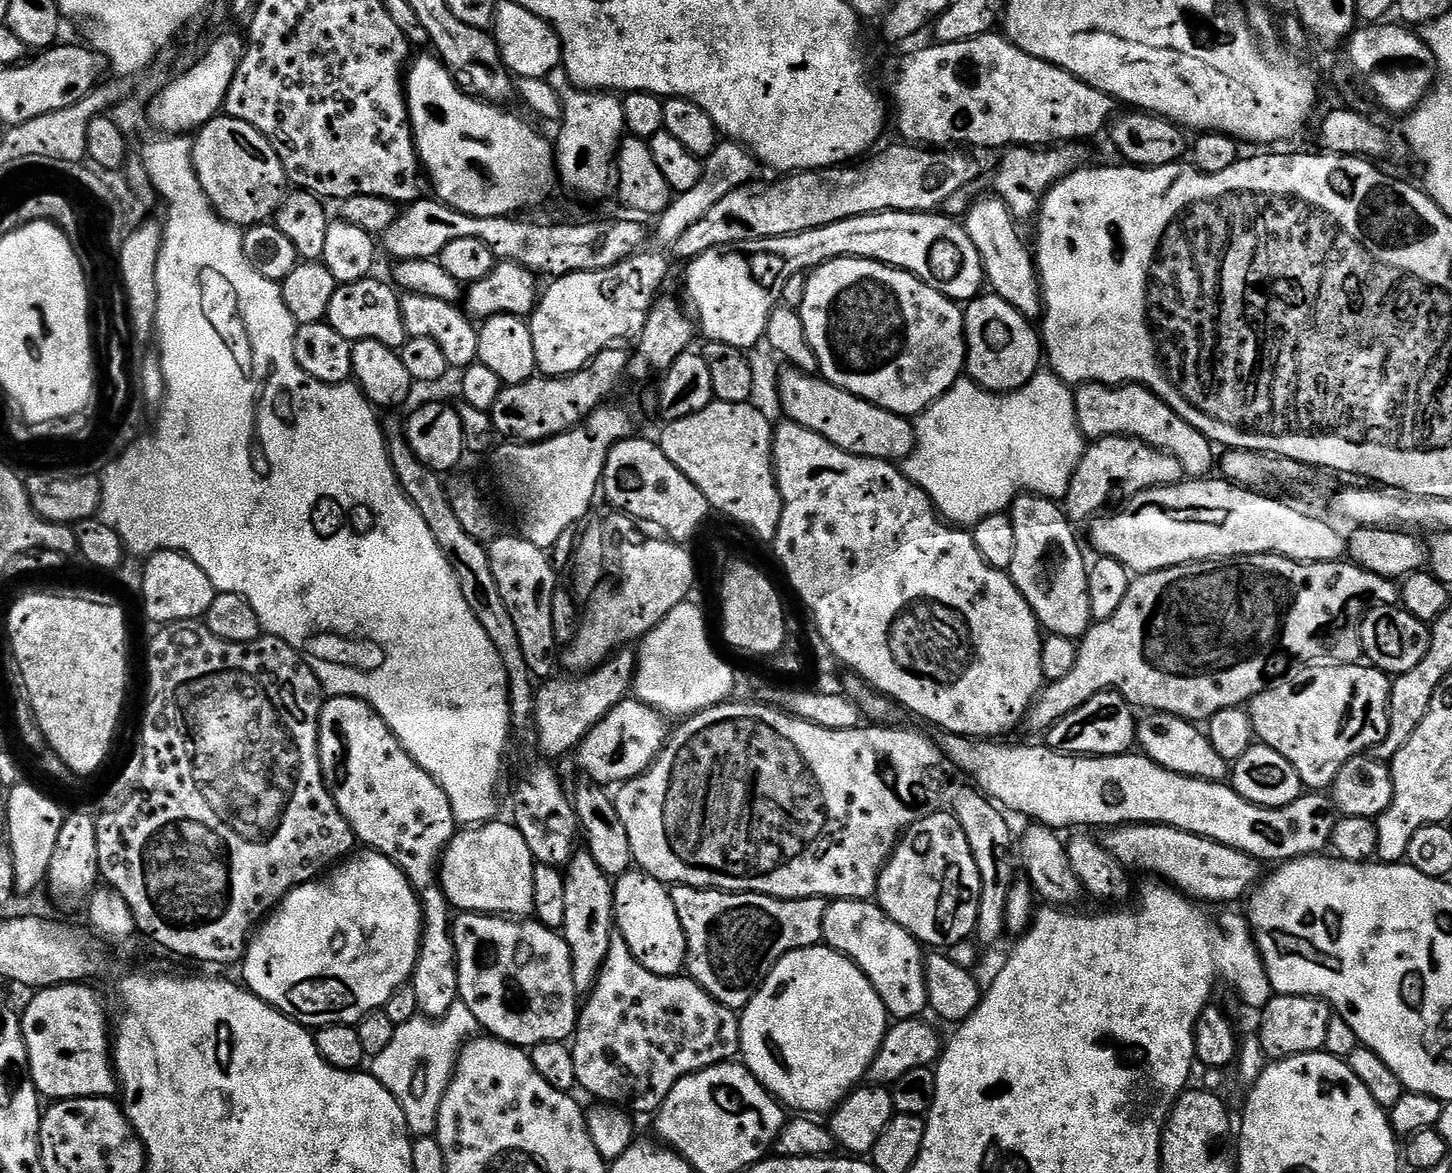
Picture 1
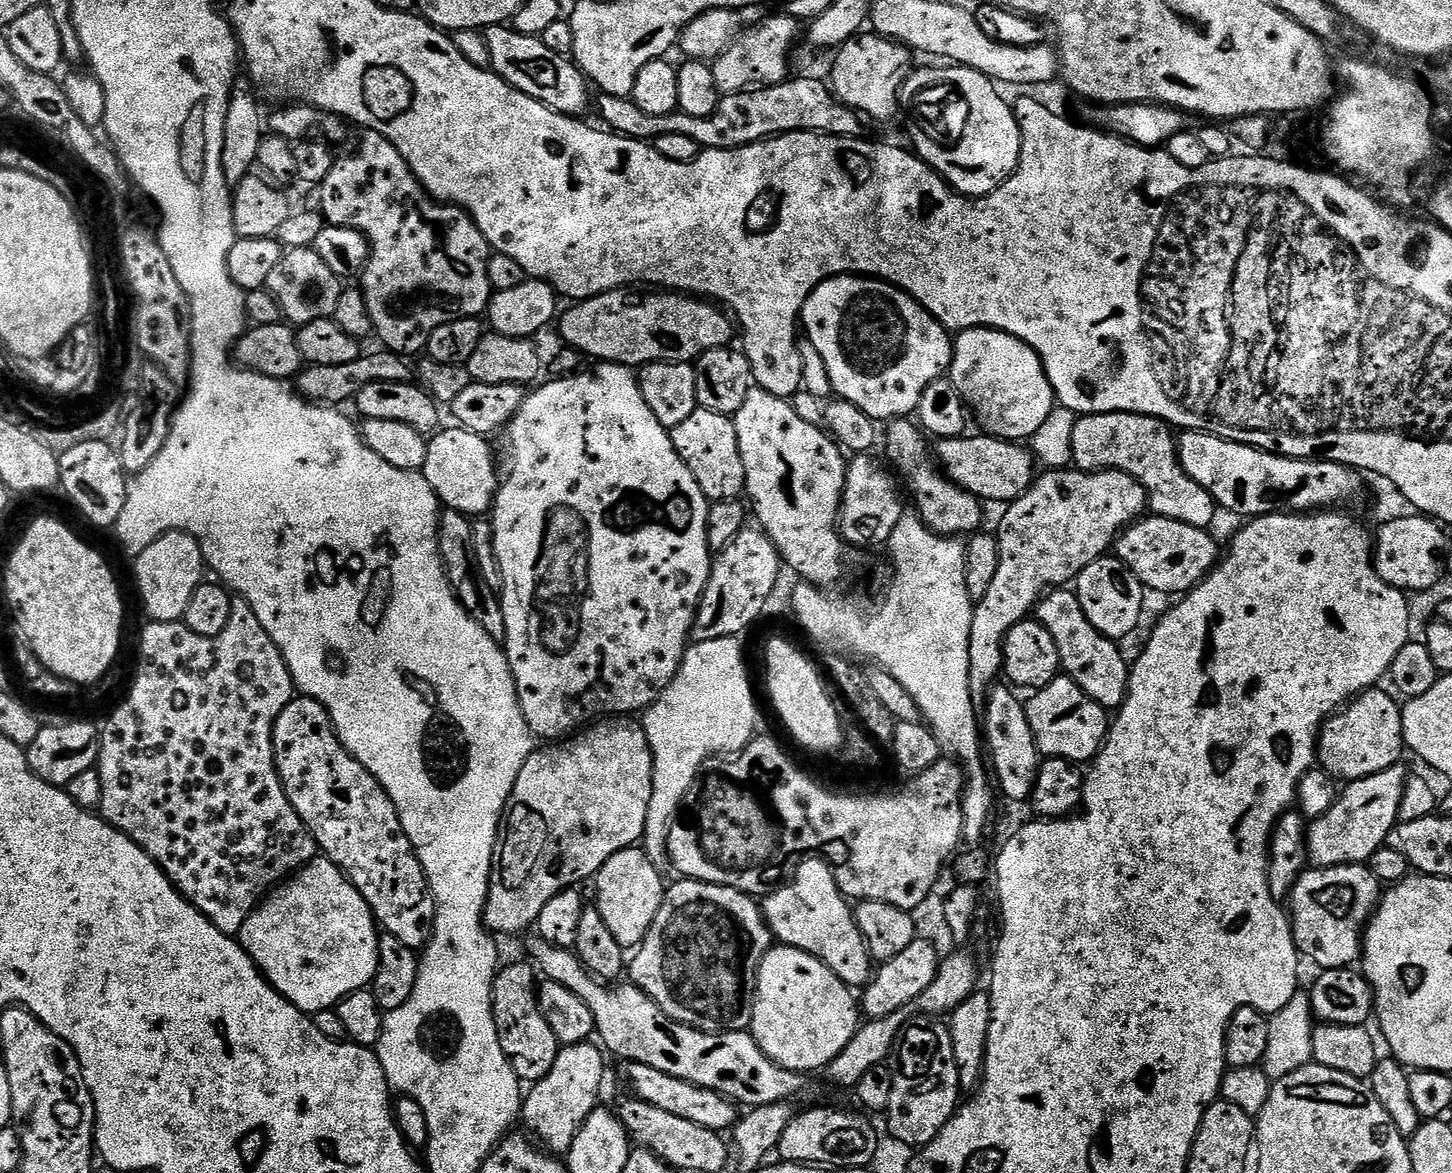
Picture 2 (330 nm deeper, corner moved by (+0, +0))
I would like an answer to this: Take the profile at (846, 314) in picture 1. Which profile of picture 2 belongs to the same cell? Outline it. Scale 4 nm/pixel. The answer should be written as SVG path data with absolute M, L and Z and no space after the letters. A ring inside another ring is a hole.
M859 274L832 276L829 280L823 280L812 291L810 298L804 304L802 328L803 324L803 335L814 346L814 350L818 350L818 354L822 354L822 362L826 362L826 374L830 374L833 393L839 399L853 403L858 410L864 411L875 422L881 422L881 420L884 420L883 422L891 422L901 418L911 417L920 407L920 399L926 390L926 386L930 386L930 382L941 379L952 367L952 346L954 340L948 329L943 328L913 296L908 295L902 289L896 287L895 284L890 284L886 280L869 278Z

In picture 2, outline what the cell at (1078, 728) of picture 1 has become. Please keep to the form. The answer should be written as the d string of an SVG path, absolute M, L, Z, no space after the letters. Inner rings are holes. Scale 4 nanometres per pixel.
M1063 674L1054 677L1046 687L1035 689L1029 696L1032 697L1027 697L1024 713L1030 722L1030 730L1034 734L1034 742L1041 757L1057 756L1073 762L1081 762L1080 760L1091 762L1096 759L1097 754L1100 753L1100 747L1104 744L1104 739L1108 737L1110 727L1110 716L1103 706L1094 702L1094 698L1087 696L1069 676Z

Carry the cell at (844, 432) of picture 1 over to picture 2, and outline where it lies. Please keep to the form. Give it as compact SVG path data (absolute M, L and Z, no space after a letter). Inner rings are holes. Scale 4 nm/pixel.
M987 434L972 435L952 436L949 440L940 440L937 448L935 445L934 456L944 475L981 502L997 500L1004 506L1026 494L1034 479L1033 453L1020 442L999 440Z

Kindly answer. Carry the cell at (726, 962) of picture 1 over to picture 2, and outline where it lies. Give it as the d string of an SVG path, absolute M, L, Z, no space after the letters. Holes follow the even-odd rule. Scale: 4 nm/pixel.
M687 878L677 879L677 884L667 889L664 894L664 901L654 914L654 922L646 934L646 938L635 949L633 958L630 960L630 980L636 987L642 989L654 1003L663 1010L672 1020L678 1021L700 1032L743 1032L751 1029L752 1015L754 1014L754 1002L756 1001L756 975L760 969L762 958L774 946L774 937L764 921L764 914L761 905L753 897L738 891L736 888L727 888L717 884L703 884L701 880L689 880Z

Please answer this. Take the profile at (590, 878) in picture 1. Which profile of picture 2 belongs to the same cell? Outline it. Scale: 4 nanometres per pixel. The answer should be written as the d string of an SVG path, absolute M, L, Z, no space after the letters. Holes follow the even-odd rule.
M592 1042L563 1045L558 1058L554 1058L554 1066L550 1066L550 1074L535 1081L529 1087L532 1088L529 1092L527 1089L522 1100L522 1124L524 1120L525 1126L529 1128L527 1131L537 1141L540 1139L539 1143L549 1153L566 1154L570 1151L587 1116L598 1107L596 1099L599 1098L600 1087L604 1084L603 1055L605 1053Z

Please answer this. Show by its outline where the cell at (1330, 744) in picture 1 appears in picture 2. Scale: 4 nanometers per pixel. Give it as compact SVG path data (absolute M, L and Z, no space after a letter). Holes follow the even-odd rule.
M1381 690L1361 692L1347 706L1328 717L1318 737L1318 764L1329 776L1340 782L1361 780L1370 774L1378 774L1390 766L1401 763L1400 751L1405 751L1403 740L1401 705L1395 704Z

